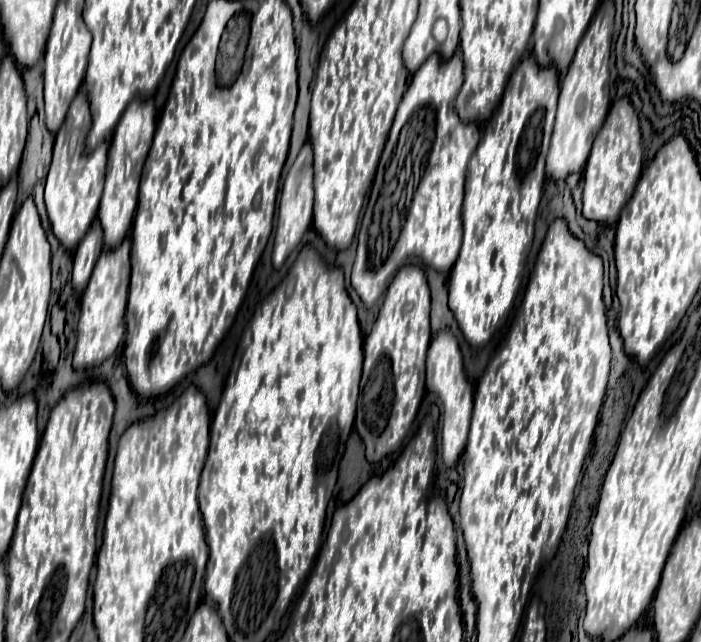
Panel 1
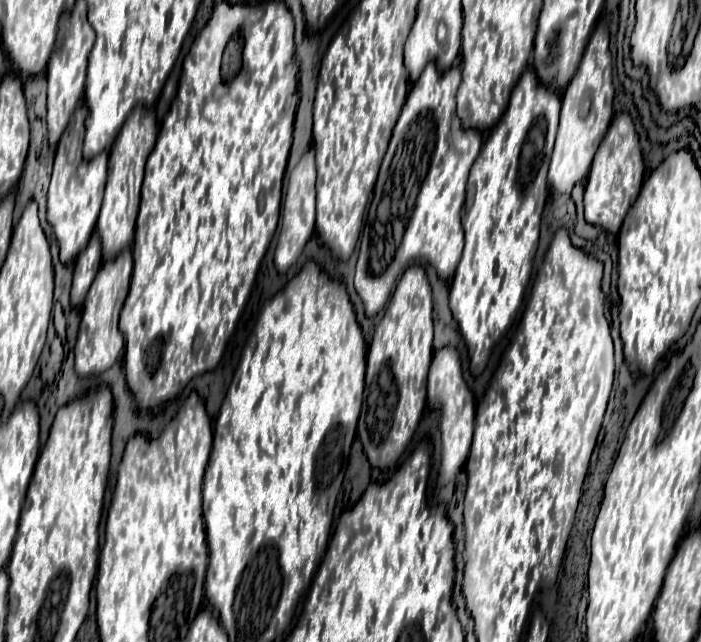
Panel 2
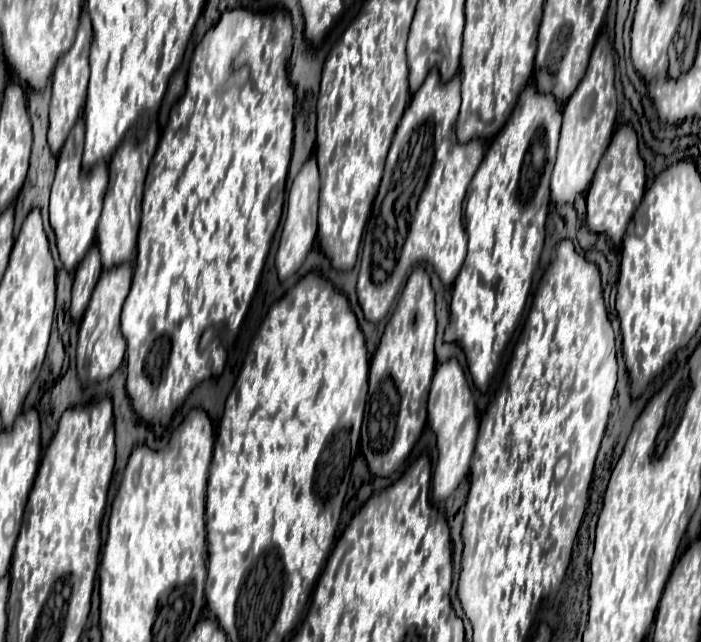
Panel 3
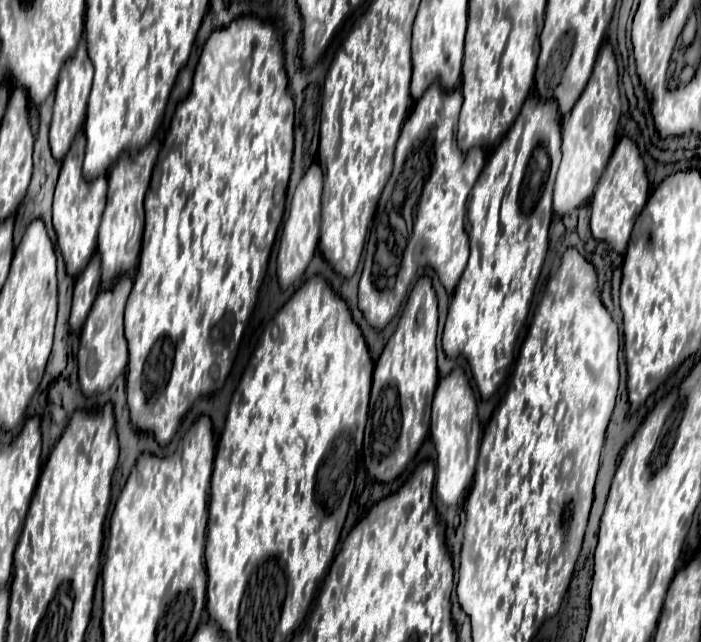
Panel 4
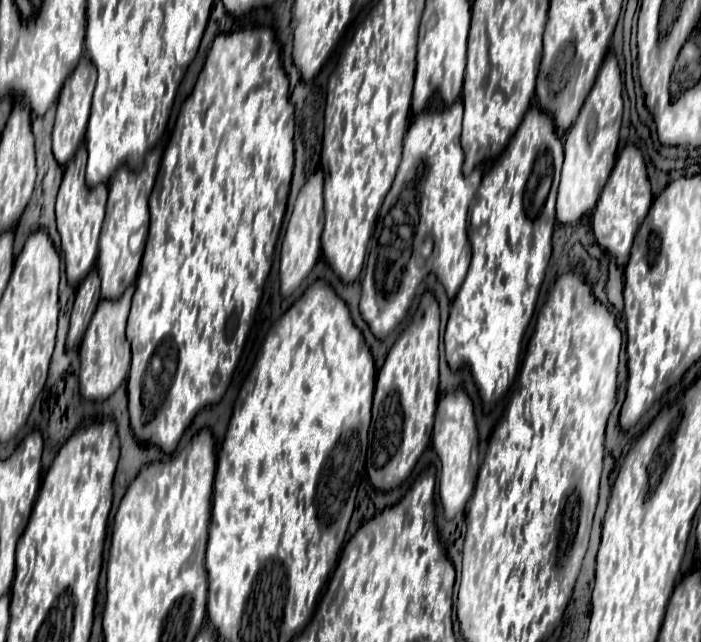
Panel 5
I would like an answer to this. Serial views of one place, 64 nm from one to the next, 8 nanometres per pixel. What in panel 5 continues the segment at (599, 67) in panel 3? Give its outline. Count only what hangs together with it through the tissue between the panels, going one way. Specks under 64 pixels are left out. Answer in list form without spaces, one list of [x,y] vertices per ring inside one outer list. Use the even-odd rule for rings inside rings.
[[[610,52],[600,68],[598,80],[590,96],[586,98],[578,120],[564,136],[564,166],[558,188],[558,202],[556,202],[556,218],[560,224],[576,224],[596,208],[596,200],[600,198],[600,192],[616,162],[622,110],[624,110],[624,102],[622,102],[620,66],[614,54]]]

